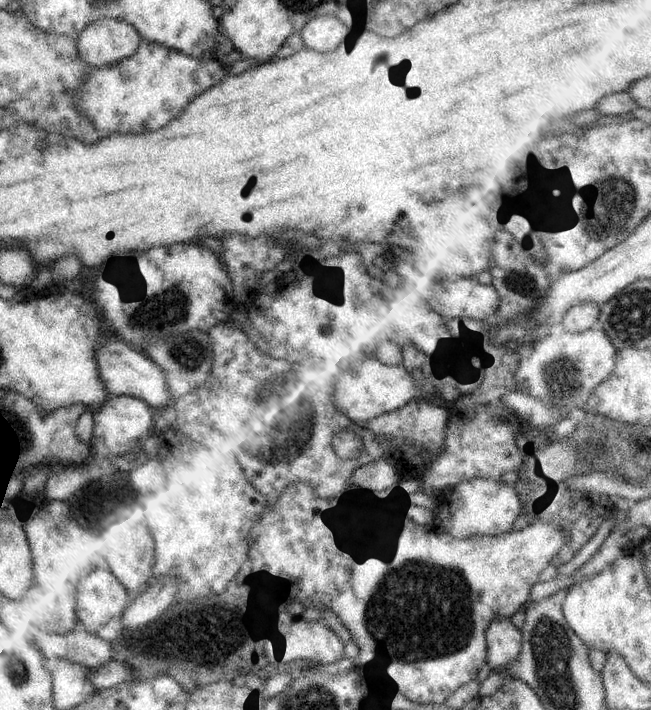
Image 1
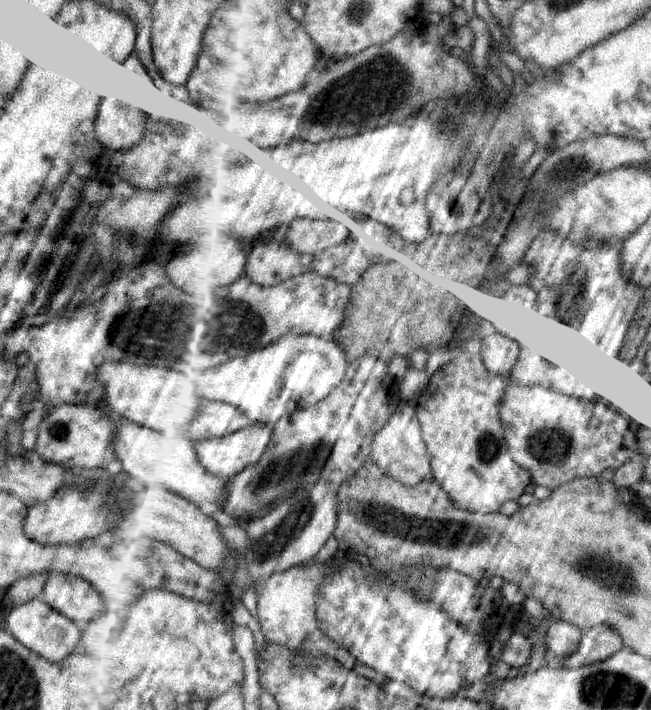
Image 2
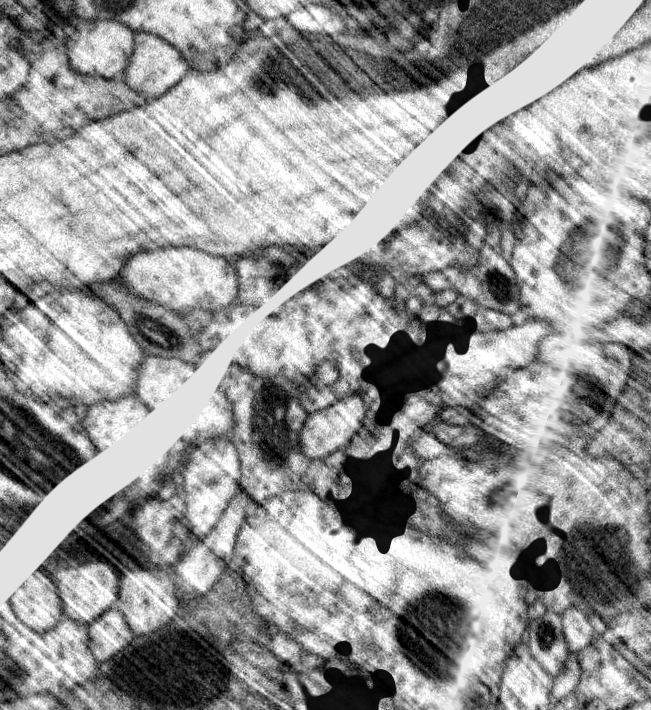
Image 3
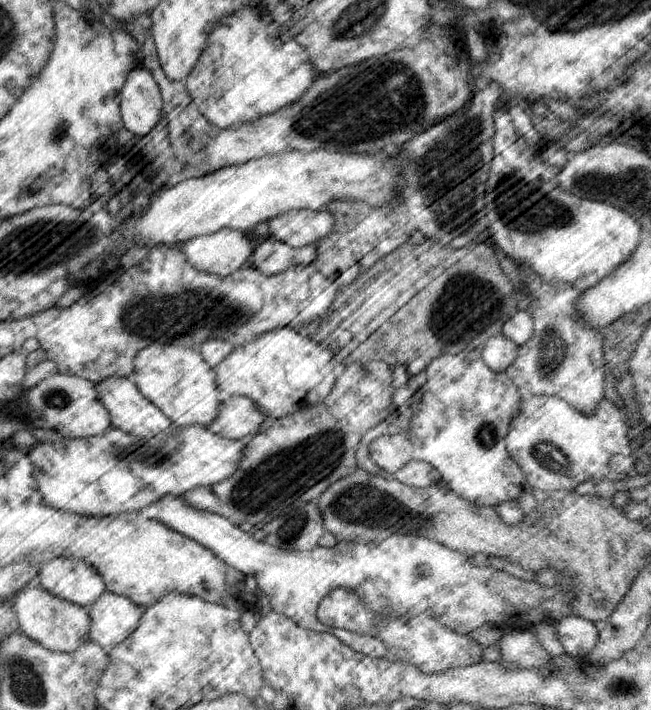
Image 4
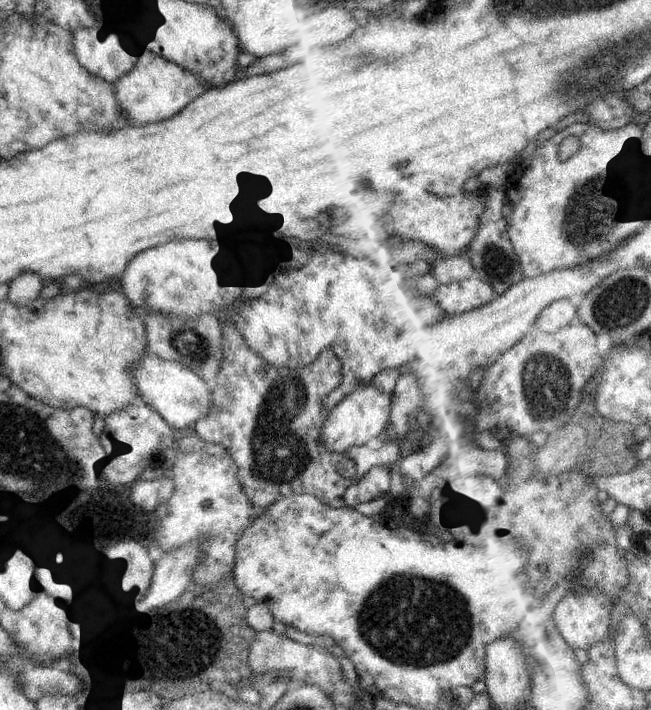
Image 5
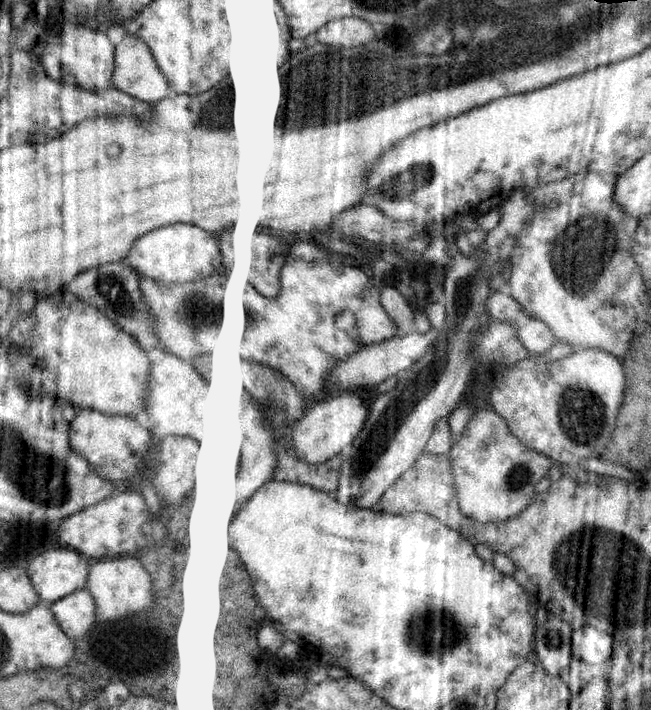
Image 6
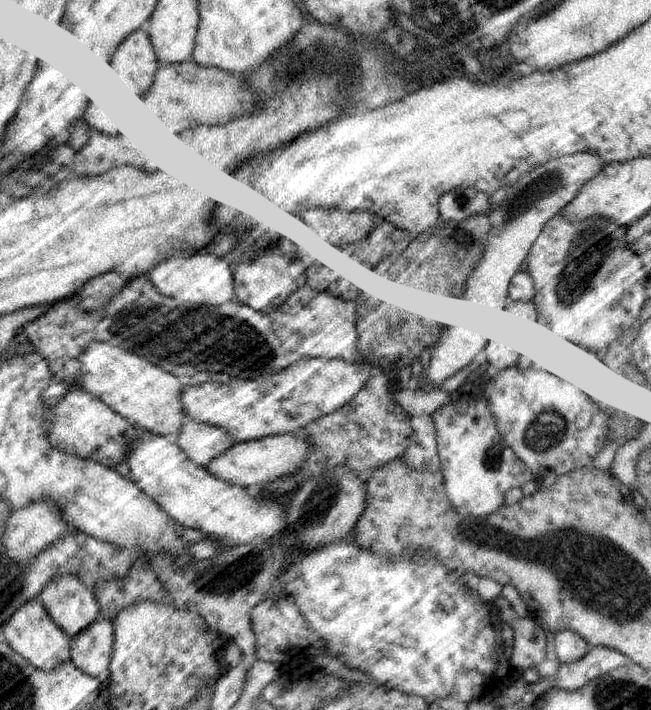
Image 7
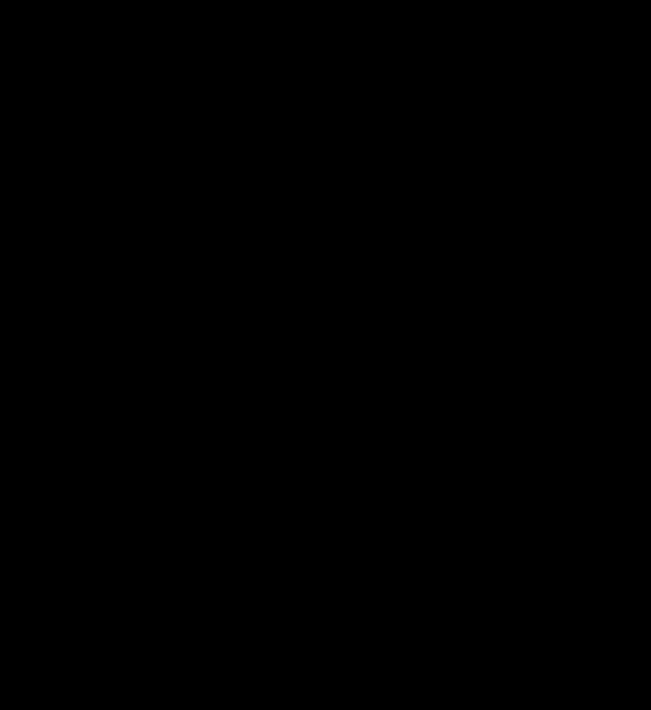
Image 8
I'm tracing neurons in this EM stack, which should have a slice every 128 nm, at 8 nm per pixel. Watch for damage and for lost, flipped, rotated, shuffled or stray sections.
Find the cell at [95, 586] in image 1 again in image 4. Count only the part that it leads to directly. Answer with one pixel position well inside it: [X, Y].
[112, 619]

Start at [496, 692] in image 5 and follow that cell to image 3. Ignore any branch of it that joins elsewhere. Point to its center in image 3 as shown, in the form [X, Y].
[523, 693]

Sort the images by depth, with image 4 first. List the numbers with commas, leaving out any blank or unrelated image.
4, 2, 7, 6, 3, 5, 1

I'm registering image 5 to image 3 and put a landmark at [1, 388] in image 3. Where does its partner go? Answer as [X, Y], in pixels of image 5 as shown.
[16, 394]

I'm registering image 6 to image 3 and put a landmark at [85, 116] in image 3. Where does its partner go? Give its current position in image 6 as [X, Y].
[67, 112]

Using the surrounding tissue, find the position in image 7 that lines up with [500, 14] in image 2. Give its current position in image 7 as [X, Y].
[484, 24]

